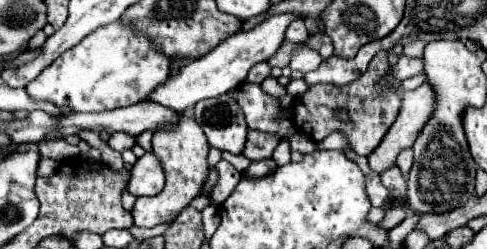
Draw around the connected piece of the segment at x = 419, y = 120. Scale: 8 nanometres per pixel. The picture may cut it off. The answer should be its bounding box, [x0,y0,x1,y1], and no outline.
[369,81,437,173]

